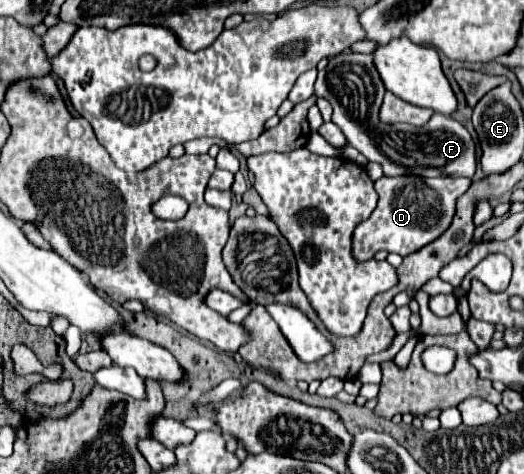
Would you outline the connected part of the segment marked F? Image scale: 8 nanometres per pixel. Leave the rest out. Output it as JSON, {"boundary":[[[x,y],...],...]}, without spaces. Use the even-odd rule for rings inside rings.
{"boundary":[[[343,52],[329,58],[325,70],[319,72],[315,82],[315,96],[329,100],[333,106],[333,122],[343,130],[347,142],[357,148],[367,160],[379,162],[385,176],[465,176],[473,178],[477,168],[475,142],[465,126],[461,126],[451,116],[433,114],[425,126],[411,124],[383,124],[379,122],[377,98],[385,94],[383,80],[375,70],[371,54]]]}

